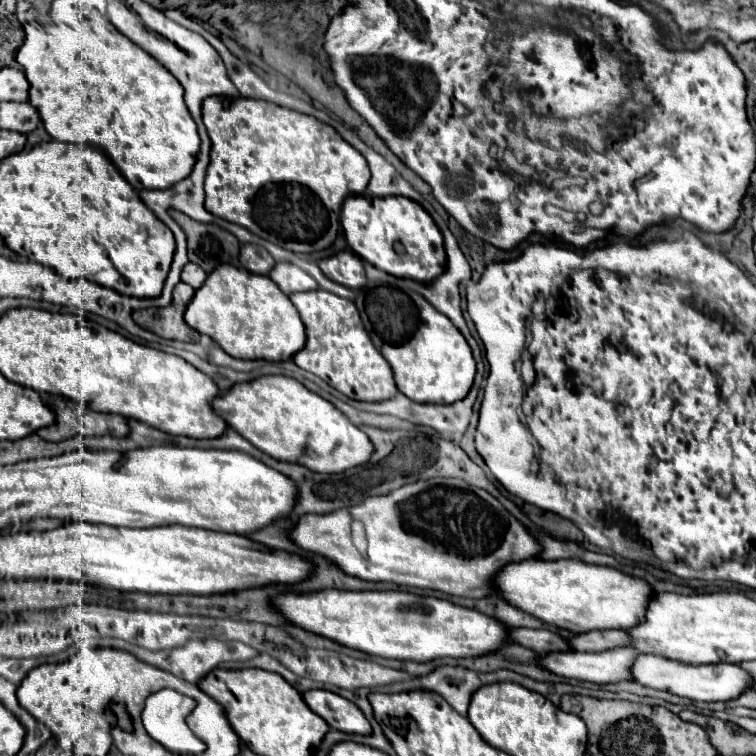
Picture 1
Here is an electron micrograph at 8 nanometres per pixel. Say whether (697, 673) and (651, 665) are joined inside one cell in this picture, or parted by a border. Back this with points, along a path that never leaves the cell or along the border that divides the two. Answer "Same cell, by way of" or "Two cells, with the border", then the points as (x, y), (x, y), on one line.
Same cell, by way of (674, 671)

